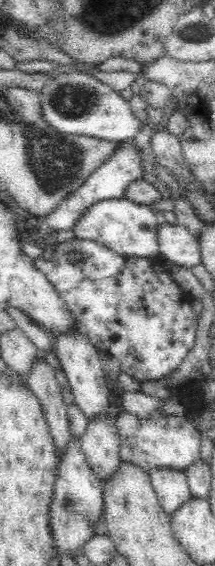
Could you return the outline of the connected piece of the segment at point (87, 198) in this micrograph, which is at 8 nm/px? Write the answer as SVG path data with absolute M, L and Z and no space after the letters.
M132 141L122 142L120 145L113 156L110 156L92 175L86 178L82 186L70 192L50 214L45 216L48 226L54 232L72 231L82 213L86 212L86 208L90 208L101 200L124 197L124 192L130 184L142 177L144 171L142 171L141 150Z

